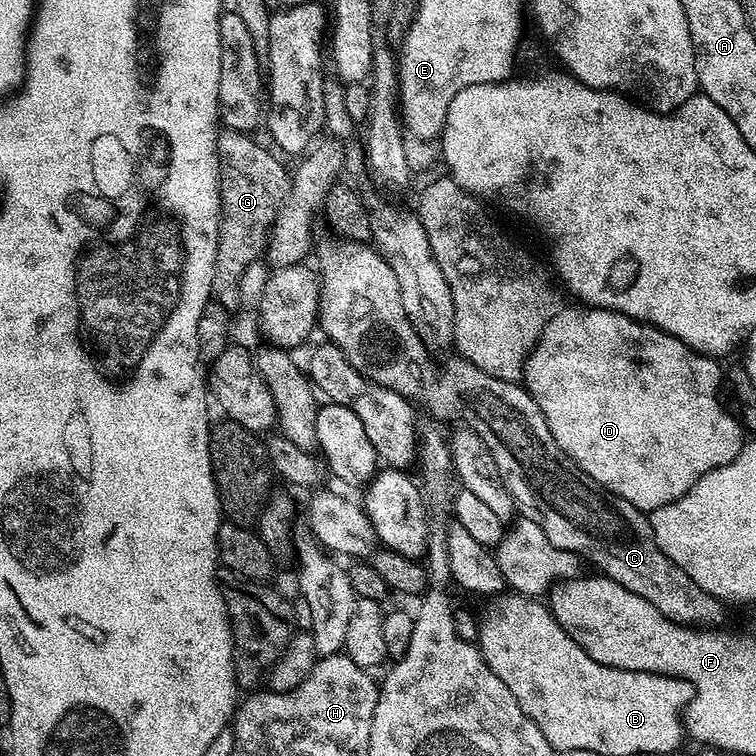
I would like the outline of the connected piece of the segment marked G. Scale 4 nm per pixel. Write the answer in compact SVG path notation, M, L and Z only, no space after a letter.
M224 128L216 137L216 153L220 159L220 241L216 255L216 273L212 283L214 300L229 310L239 309L239 282L246 268L261 259L268 247L276 216L279 214L284 199L287 198L290 185L289 169L284 169L281 157L275 151L267 152L258 141L247 132L235 132Z

